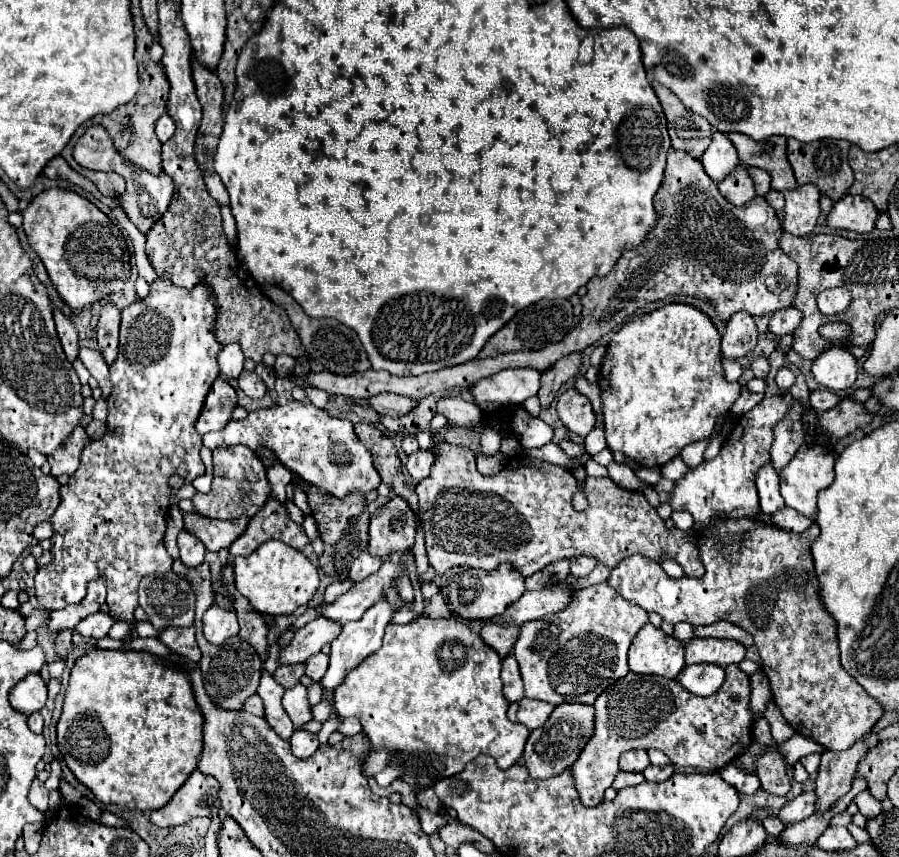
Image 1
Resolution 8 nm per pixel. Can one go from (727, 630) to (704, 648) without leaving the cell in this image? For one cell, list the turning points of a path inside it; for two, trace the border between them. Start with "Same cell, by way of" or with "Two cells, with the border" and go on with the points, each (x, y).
Two cells, with the border (694, 636), (702, 638), (708, 637), (713, 639), (735, 640), (736, 642), (741, 643), (741, 645), (744, 645), (746, 648)

